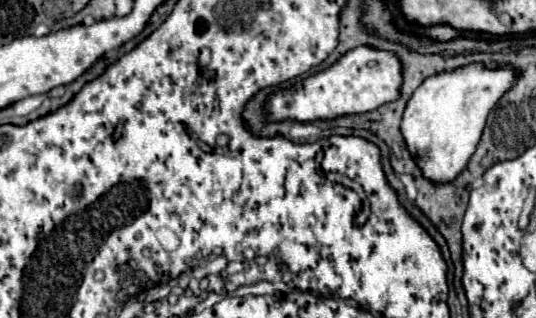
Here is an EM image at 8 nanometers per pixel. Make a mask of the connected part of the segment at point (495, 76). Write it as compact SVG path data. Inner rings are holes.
M476 63L428 77L414 91L406 103L400 131L406 141L406 149L414 157L424 179L432 183L450 183L462 173L480 143L490 109L512 83L514 73L510 69L486 69Z

